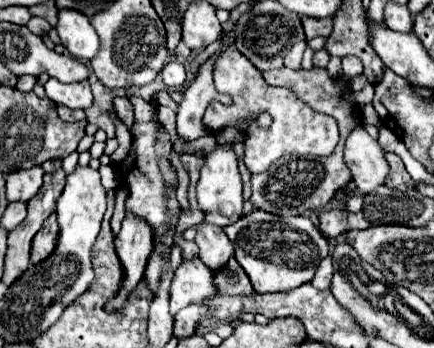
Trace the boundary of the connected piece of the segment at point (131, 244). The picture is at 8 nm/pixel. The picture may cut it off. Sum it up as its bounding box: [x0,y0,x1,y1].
[106,213,152,311]

